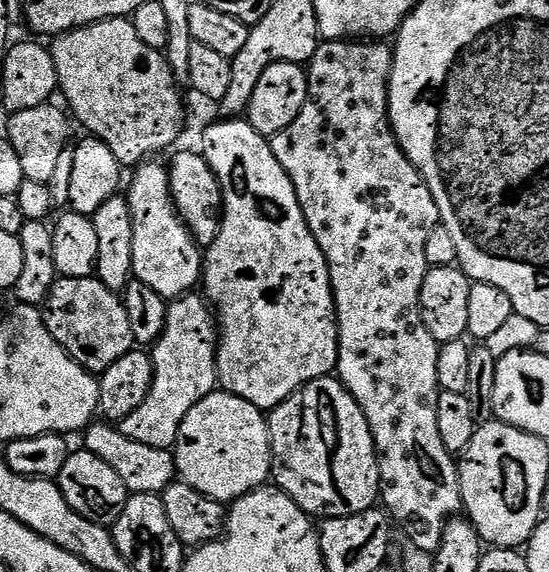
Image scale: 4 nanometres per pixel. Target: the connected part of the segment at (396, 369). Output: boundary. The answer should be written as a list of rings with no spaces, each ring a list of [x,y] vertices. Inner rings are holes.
[[[355,39],[323,41],[322,44],[320,44],[319,50],[313,54],[309,64],[306,66],[307,98],[305,99],[305,107],[301,107],[301,115],[297,115],[297,119],[293,119],[293,123],[289,123],[289,127],[285,127],[285,131],[281,131],[276,137],[270,138],[270,143],[273,155],[277,155],[277,163],[281,163],[281,167],[285,167],[285,171],[289,175],[289,179],[297,191],[297,199],[301,203],[301,211],[305,215],[305,223],[309,227],[313,239],[317,239],[317,243],[321,247],[321,251],[327,260],[329,275],[331,276],[331,290],[335,296],[335,317],[339,321],[339,364],[337,366],[337,376],[339,380],[342,381],[345,388],[347,388],[347,390],[353,395],[353,399],[361,407],[361,411],[365,415],[365,419],[371,428],[371,434],[375,440],[375,452],[379,454],[379,480],[383,484],[381,489],[382,504],[385,506],[386,512],[390,514],[396,522],[398,522],[397,520],[416,521],[416,525],[409,530],[409,536],[415,541],[417,547],[419,547],[421,551],[434,555],[434,553],[439,549],[444,525],[446,525],[451,518],[460,516],[461,510],[463,509],[463,496],[459,490],[459,466],[456,458],[445,447],[445,443],[441,443],[441,431],[437,427],[437,399],[439,398],[440,392],[439,380],[437,379],[437,355],[439,354],[440,342],[434,341],[434,339],[428,335],[426,327],[423,326],[422,321],[419,320],[419,296],[421,295],[421,287],[425,283],[425,275],[429,268],[427,260],[425,259],[425,243],[429,240],[429,231],[433,231],[435,226],[440,224],[439,208],[433,199],[433,195],[429,191],[429,187],[425,183],[425,179],[415,170],[415,164],[413,164],[403,153],[403,149],[395,137],[395,131],[391,127],[391,119],[387,112],[387,85],[391,81],[391,58],[393,56],[393,49],[390,44],[383,44],[387,43],[360,43]]]

